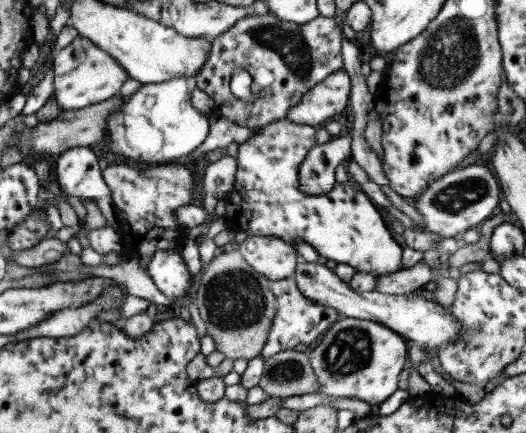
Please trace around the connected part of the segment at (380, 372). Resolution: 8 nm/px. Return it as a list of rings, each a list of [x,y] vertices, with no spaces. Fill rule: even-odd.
[[[340,317],[333,323],[321,344],[309,352],[319,391],[337,402],[345,398],[362,400],[371,407],[387,400],[399,390],[399,376],[407,362],[408,342],[392,328],[372,320]]]

